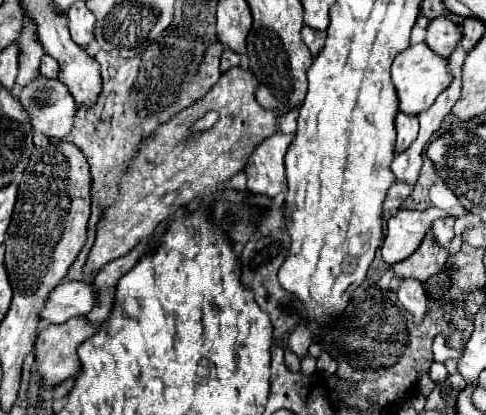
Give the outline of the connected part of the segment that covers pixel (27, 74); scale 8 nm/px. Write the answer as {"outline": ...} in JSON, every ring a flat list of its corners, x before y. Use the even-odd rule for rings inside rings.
{"outline":[[30,19,24,21,24,35,20,35,18,47,20,47,20,73,18,73,16,83,20,87,24,87,40,75,38,67,40,67,40,59,44,55,40,43,36,41,36,29]]}

